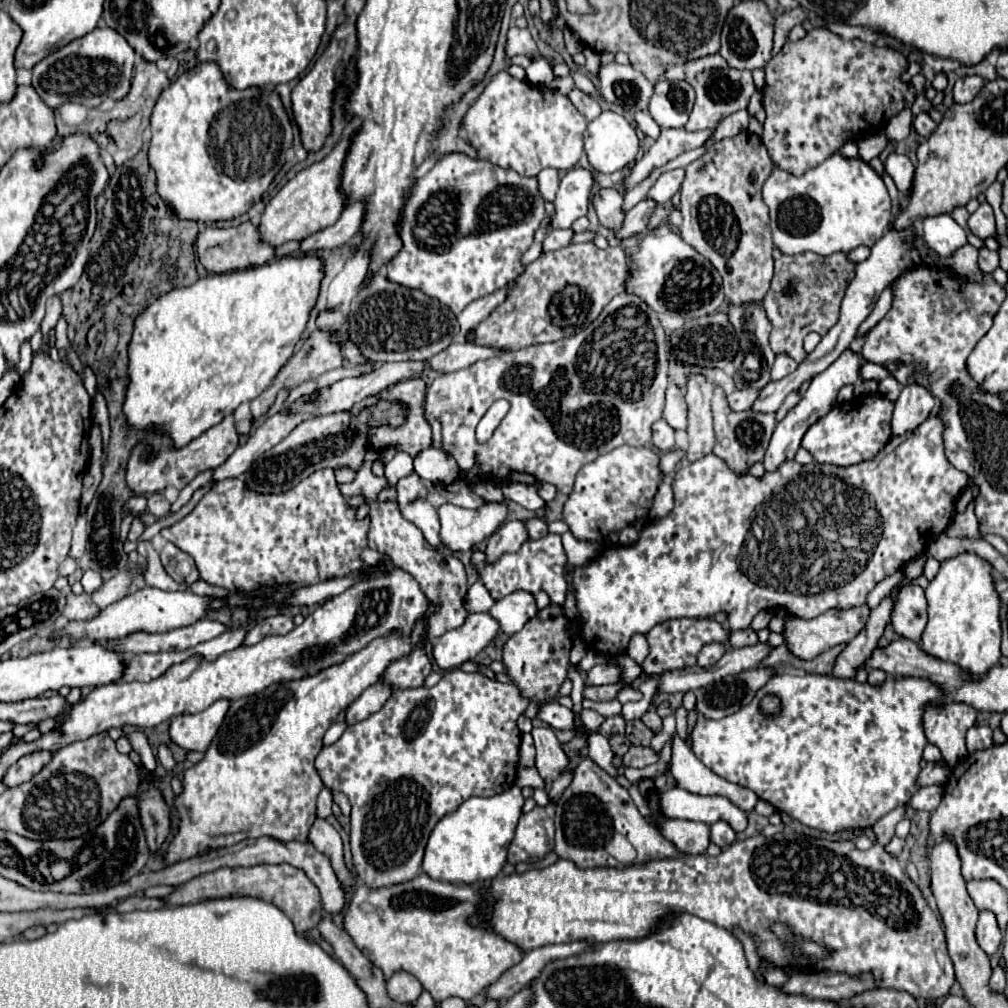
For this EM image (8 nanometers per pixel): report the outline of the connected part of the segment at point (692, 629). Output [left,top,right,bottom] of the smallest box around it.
[643,618,729,676]

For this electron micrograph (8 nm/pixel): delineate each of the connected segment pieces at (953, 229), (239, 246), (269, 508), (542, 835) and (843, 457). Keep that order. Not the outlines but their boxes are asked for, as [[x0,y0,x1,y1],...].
[[921,214,967,256],[195,222,275,274],[161,468,369,592],[509,804,555,862],[801,394,893,466]]

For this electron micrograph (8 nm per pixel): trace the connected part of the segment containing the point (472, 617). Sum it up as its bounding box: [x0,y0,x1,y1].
[435,614,499,672]

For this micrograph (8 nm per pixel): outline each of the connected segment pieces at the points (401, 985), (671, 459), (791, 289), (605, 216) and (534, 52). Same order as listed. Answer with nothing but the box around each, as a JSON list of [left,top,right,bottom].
[[387,972,421,1002],[659,450,685,474],[763,252,853,364],[593,188,625,230],[507,24,541,58]]

